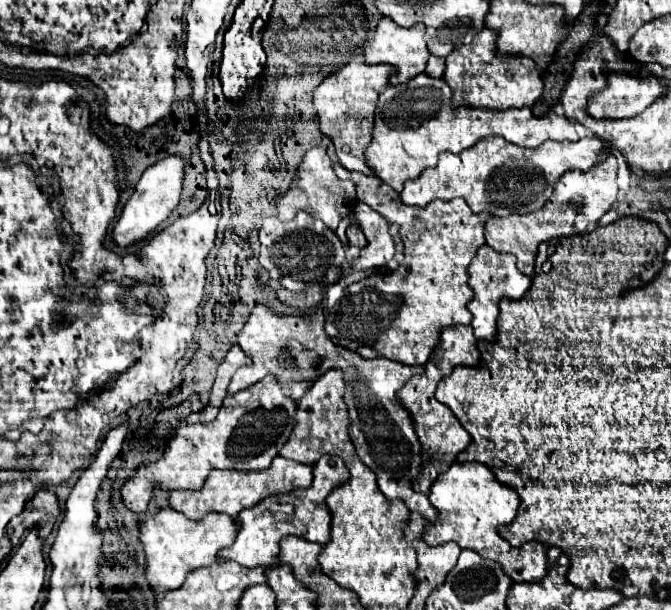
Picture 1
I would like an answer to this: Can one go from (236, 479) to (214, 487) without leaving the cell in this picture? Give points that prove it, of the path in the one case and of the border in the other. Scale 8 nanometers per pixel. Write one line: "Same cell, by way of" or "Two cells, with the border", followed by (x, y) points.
Same cell, by way of (224, 482)

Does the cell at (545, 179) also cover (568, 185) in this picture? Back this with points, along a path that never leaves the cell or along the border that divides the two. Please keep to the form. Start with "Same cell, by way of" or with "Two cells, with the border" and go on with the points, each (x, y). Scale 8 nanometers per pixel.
Two cells, with the border (526, 214), (545, 207), (546, 201), (552, 196), (554, 187), (556, 187), (561, 176), (572, 171), (589, 171), (598, 161)

